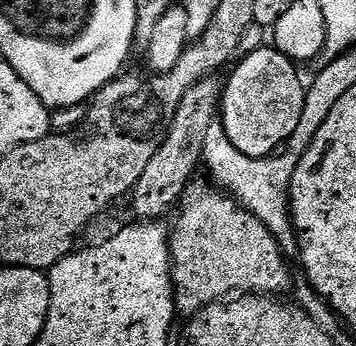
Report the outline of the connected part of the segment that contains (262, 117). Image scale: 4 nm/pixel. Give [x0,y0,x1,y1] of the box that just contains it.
[219,46,306,160]

